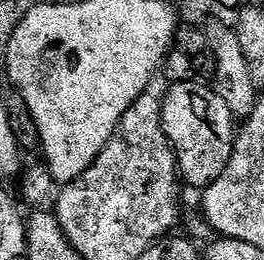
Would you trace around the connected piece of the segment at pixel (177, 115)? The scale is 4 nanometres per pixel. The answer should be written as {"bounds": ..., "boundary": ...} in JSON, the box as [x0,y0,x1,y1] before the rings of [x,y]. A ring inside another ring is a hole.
{"bounds":[161,81,235,187],"boundary":[[[178,81],[168,86],[169,94],[161,101],[161,125],[165,128],[165,140],[169,142],[172,152],[177,154],[177,167],[184,184],[204,187],[209,185],[227,167],[233,154],[235,140],[235,118],[227,99],[212,84],[200,81]]]}

